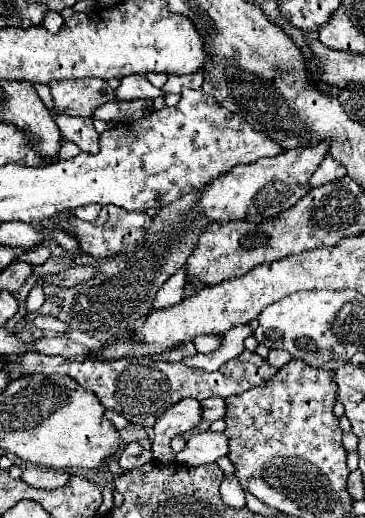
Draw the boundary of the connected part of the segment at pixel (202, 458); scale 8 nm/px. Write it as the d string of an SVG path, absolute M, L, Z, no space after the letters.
M206 432L186 438L184 450L176 454L176 462L182 466L204 466L216 462L228 454L228 442L224 432Z

